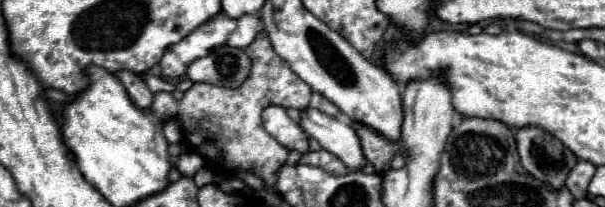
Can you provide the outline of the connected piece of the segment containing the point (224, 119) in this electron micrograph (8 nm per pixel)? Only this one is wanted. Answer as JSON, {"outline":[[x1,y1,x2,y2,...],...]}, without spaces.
{"outline":[[260,31,244,51,252,59,252,71,240,87,230,89,210,83,194,83,180,101,174,99,172,93,156,93,152,113,162,121,178,119,182,123,188,149,198,151,198,155,208,161,212,171,232,173,232,169,248,169,268,187,274,187,276,171,286,163,288,151,282,151,282,145,264,131,260,113,268,105,282,105,304,111,308,107,312,89,302,79,298,79,294,71,290,71,284,59,278,57,264,31]]}

